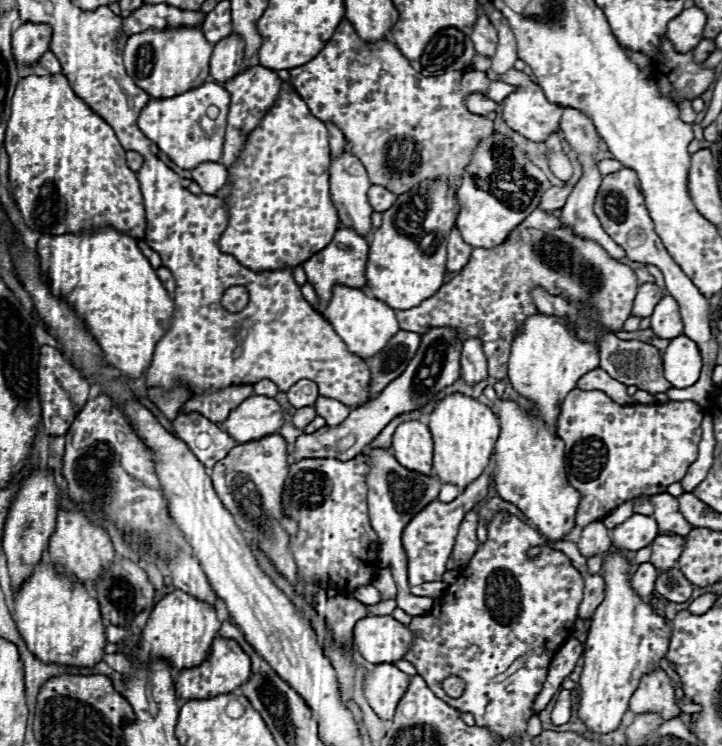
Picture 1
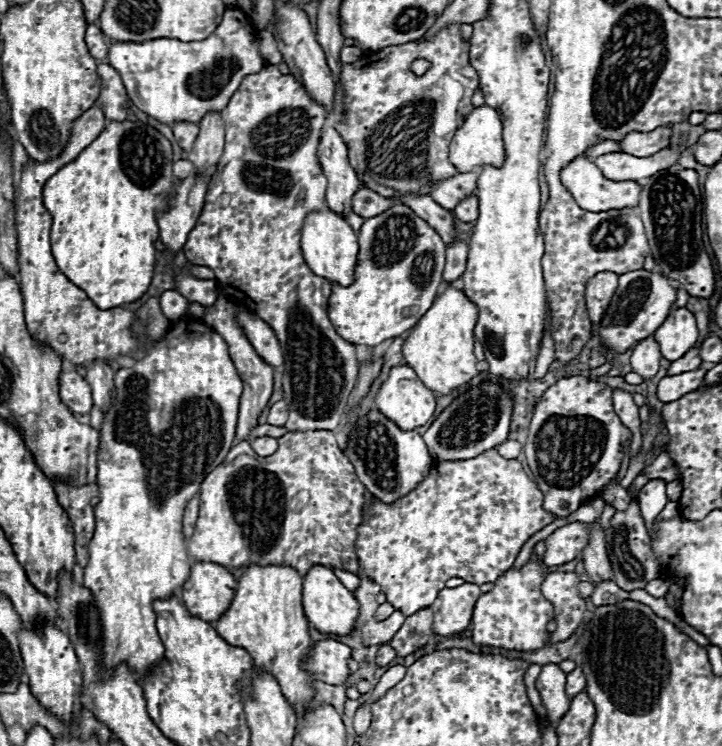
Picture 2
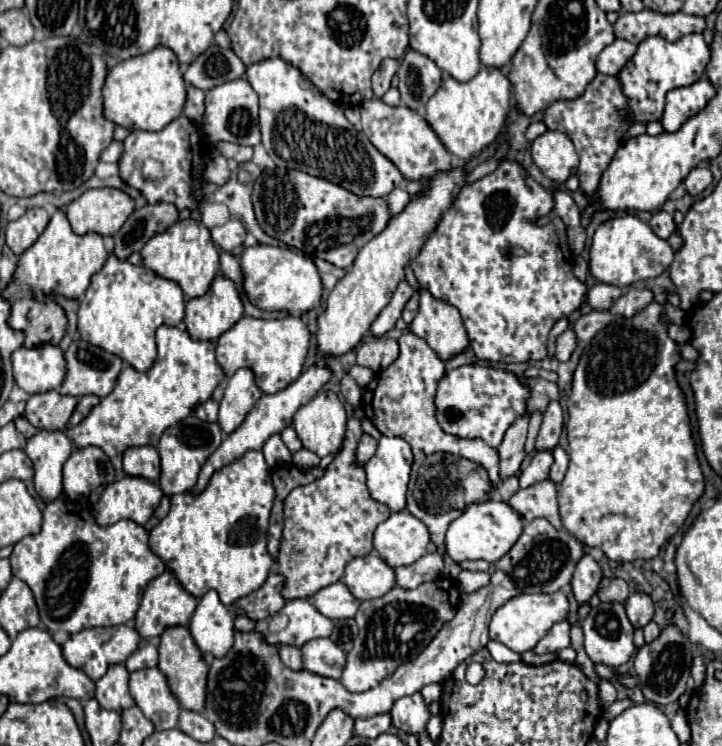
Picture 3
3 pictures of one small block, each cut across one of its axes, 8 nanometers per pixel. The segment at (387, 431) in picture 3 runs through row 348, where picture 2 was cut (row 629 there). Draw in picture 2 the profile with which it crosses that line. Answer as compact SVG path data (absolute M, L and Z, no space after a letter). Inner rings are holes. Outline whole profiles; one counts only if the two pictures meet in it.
M422 608L414 616L408 616L396 636L388 642L400 658L414 654L432 640L432 610Z

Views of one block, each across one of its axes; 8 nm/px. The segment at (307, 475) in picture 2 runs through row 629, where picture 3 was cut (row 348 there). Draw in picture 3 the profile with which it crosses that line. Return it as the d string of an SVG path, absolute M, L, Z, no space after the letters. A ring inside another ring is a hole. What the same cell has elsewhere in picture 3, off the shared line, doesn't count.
M380 337L376 340L364 340L356 350L356 364L370 370L382 370L399 356L398 342L394 338Z

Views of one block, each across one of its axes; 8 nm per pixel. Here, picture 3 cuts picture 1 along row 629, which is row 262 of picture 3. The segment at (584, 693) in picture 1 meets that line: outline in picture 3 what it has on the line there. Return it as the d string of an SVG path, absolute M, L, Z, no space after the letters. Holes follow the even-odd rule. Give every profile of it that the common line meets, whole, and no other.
M624 214L610 218L600 224L590 246L590 272L598 282L630 286L640 280L660 276L674 260L674 250L662 238L658 238L648 224L644 224L638 216Z

